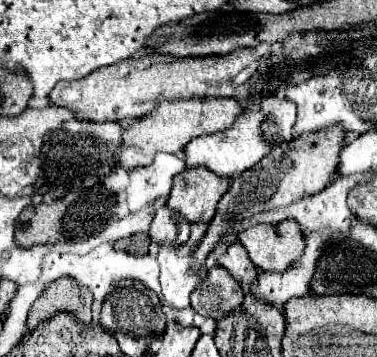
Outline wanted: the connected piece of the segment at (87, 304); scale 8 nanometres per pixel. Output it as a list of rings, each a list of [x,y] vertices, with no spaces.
[[[61,278],[47,286],[47,290],[33,304],[27,318],[27,330],[35,330],[39,324],[51,320],[59,312],[67,312],[73,318],[79,318],[79,322],[91,324],[91,302],[93,296],[87,288],[79,286],[71,278]]]

